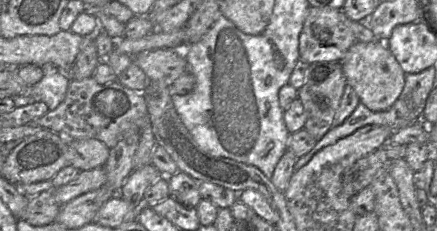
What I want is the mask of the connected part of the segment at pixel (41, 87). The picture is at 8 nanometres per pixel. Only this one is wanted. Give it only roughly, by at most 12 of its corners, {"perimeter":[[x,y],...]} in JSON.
{"perimeter":[[46,69],[32,86],[34,102],[54,110],[65,98],[70,77]]}

